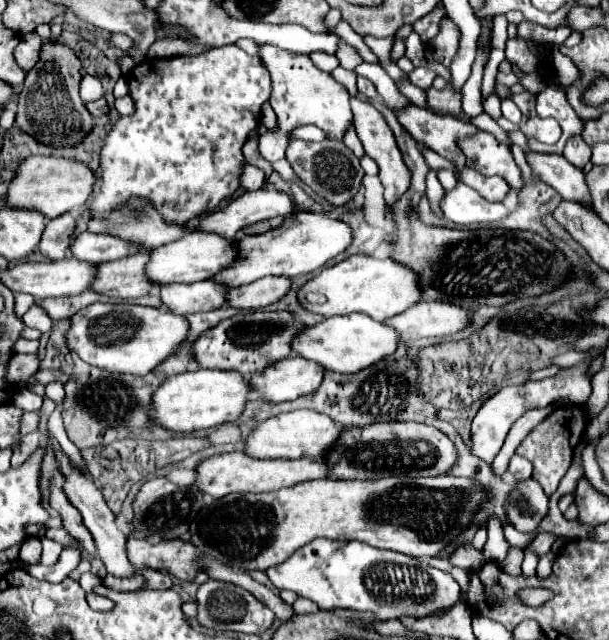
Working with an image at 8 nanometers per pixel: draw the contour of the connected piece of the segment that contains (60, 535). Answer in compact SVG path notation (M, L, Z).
M65 527L47 529L47 537L53 539L53 541L59 541L63 547L79 547L79 549L83 549L79 541L75 541L75 539L71 539L71 537L67 535L67 529L65 529Z

